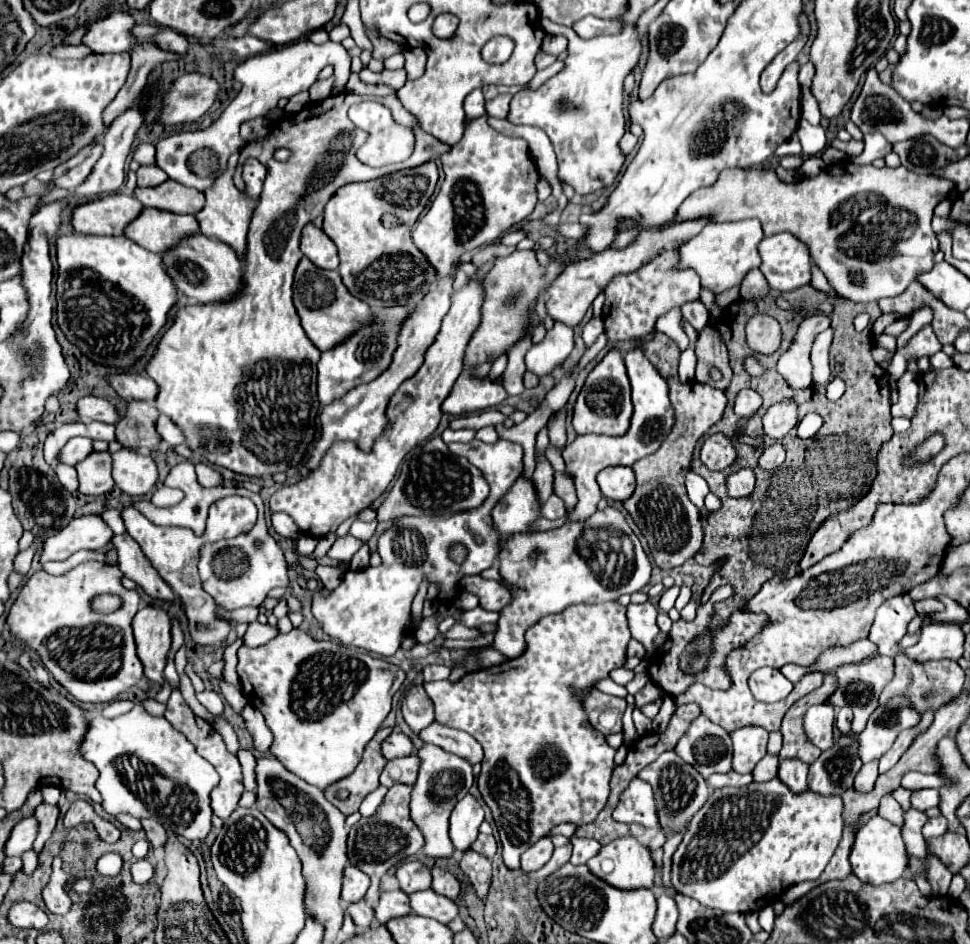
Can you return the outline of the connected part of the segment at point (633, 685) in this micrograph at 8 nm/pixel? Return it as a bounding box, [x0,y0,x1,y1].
[624,674,650,696]

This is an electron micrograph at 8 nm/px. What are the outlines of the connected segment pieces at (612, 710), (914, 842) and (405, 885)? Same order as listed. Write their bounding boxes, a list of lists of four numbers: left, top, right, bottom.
[[578,688,626,734],[902,808,928,860],[396,860,432,894]]

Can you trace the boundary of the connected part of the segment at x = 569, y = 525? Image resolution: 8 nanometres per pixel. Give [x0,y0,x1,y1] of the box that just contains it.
[492,506,652,658]

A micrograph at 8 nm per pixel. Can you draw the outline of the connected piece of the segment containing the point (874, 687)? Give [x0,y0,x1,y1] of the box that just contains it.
[830,656,894,734]

